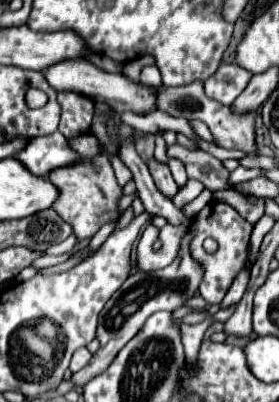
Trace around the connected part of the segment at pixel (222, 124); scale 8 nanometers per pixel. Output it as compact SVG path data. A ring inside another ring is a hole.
M200 80L188 84L188 86L180 86L180 88L166 88L162 86L162 90L158 92L158 110L170 114L170 116L182 116L186 120L190 118L198 118L202 122L208 124L214 140L218 146L228 148L228 150L242 150L248 156L256 156L258 152L258 144L256 144L256 134L254 134L254 114L250 116L238 116L234 112L230 112L228 106L220 104L220 102L210 102L210 98L204 92L204 84Z

